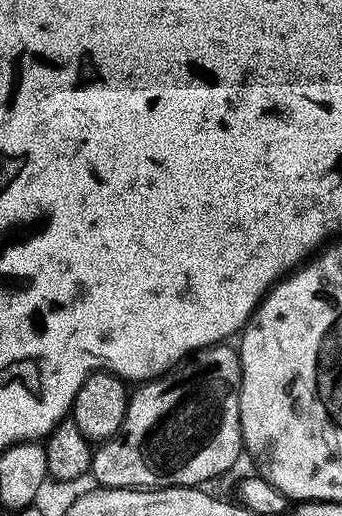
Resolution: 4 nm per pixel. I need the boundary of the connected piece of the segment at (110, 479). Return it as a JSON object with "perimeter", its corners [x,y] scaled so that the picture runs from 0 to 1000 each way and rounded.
{"perimeter":[[[620,669],[573,686],[556,700],[538,702],[520,715],[497,723],[456,731],[415,746],[392,752],[389,764],[371,777],[371,798],[360,810],[360,822],[345,835],[298,860],[275,876],[266,891],[266,921],[281,928],[292,946],[316,952],[365,948],[368,952],[471,952],[480,944],[556,944],[561,948],[591,946],[591,936],[605,936],[614,928],[640,928],[649,921],[664,921],[699,897],[699,888],[716,882],[716,860],[711,855],[711,804],[699,798],[699,758],[711,750],[711,703],[699,696],[699,682],[681,671]]]}

